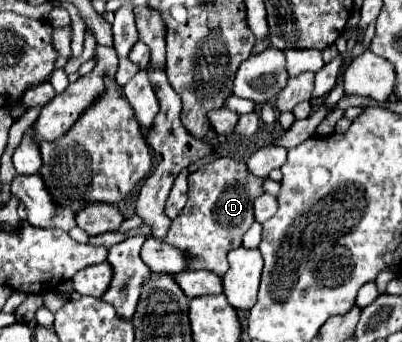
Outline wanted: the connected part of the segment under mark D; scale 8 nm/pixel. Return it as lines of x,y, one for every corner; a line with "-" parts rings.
220,157
208,165
202,165
200,169
196,169
188,175
188,203
186,203
184,211
172,221
172,227
164,239
168,245
178,247
186,255
186,269
184,271
206,269
216,275
224,275
228,271
226,255
230,249
242,245
244,233
254,223
254,201
256,201
256,197
260,197
264,193
264,189
262,189
264,181
266,179
250,173
246,163
234,161
232,157

